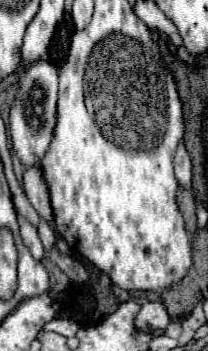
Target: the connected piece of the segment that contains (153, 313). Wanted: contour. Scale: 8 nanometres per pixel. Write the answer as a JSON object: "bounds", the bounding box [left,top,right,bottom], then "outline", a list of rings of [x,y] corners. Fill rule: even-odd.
{"bounds":[135,301,169,331],"outline":[[[147,301],[147,303],[143,303],[139,315],[135,317],[135,325],[141,331],[147,331],[147,329],[167,329],[169,313],[167,313],[163,303]]]}

